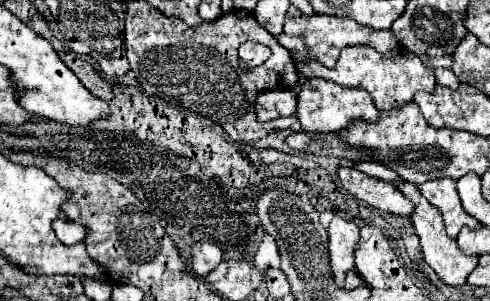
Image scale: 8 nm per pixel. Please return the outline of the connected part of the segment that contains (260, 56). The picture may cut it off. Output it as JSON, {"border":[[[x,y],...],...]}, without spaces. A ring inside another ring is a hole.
{"border":[[[247,41],[247,43],[243,43],[243,45],[239,47],[239,57],[245,59],[247,65],[251,65],[251,67],[263,65],[263,63],[269,59],[269,55],[271,55],[271,51],[269,51],[265,45],[259,45],[259,43]]]}

